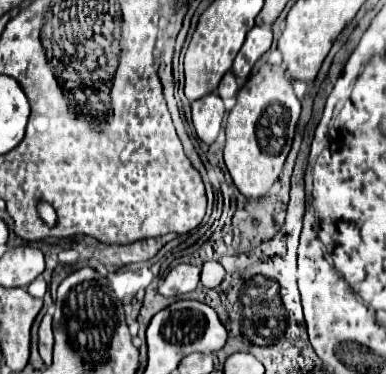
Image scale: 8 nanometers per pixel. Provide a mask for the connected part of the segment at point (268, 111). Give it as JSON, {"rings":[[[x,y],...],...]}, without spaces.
{"rings":[[[261,65],[259,71],[249,75],[247,83],[239,89],[237,103],[225,125],[225,165],[233,177],[233,183],[245,197],[265,197],[279,179],[293,143],[299,113],[301,103],[279,65]]]}

